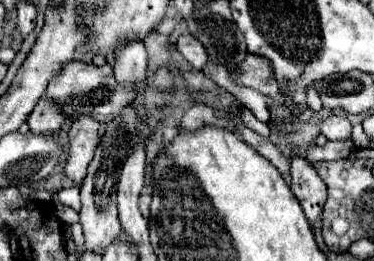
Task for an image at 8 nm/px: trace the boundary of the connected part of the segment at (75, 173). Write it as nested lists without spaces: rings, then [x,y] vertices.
[[[78,118],[78,122],[72,122],[70,128],[70,152],[64,174],[78,188],[82,186],[88,174],[88,166],[94,158],[94,150],[98,144],[98,126],[100,124],[94,118]]]

